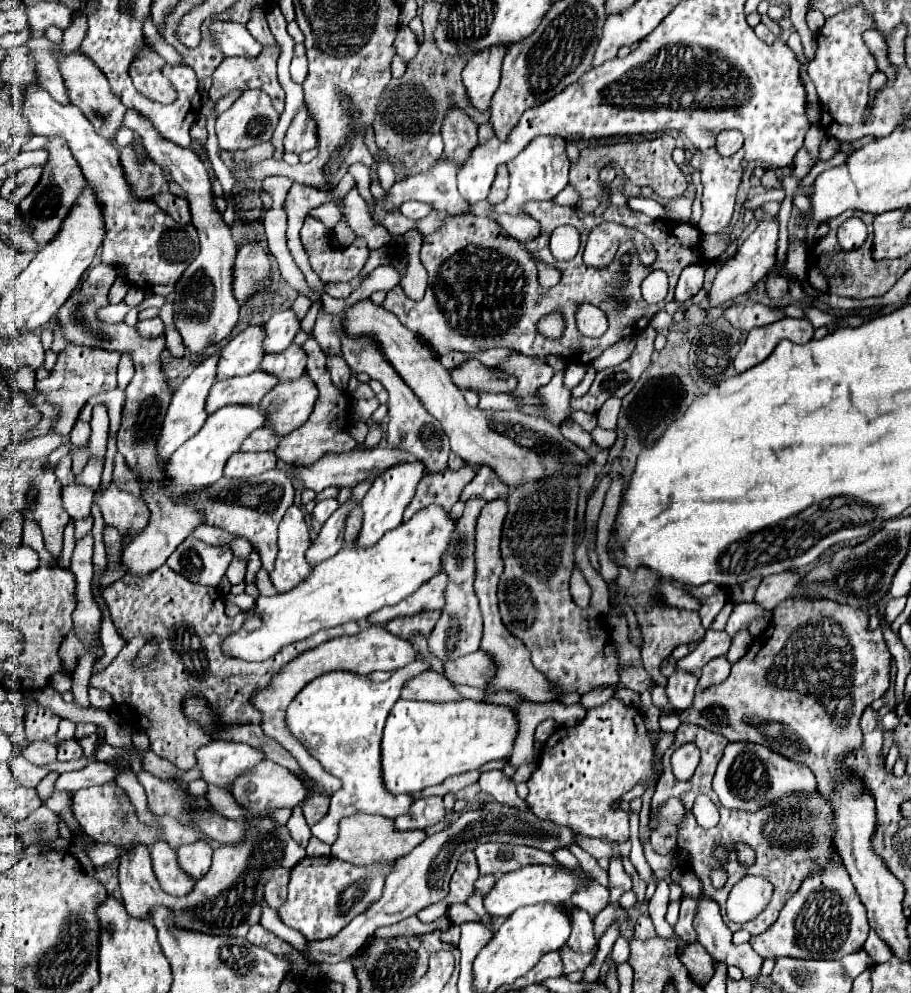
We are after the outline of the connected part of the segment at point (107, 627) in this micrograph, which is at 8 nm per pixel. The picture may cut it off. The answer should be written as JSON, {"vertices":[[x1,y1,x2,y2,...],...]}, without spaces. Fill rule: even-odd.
{"vertices":[[102,613,102,621,100,621,100,641,104,645,104,657,94,665,94,671,100,671,104,667,108,667,114,657,120,653,120,649,124,647,124,641,118,637,116,629,114,629,114,623,112,623,112,617,110,613]]}

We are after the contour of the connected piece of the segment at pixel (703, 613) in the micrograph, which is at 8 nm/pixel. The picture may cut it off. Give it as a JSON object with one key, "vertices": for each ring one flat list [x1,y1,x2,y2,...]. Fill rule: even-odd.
{"vertices":[[704,583,704,585,698,585,698,587,694,587,694,585,688,587,688,593,700,601,698,615,702,619,704,629,708,629,710,623,712,623,712,619,722,609,722,603,726,603,724,589,718,587,716,583]]}

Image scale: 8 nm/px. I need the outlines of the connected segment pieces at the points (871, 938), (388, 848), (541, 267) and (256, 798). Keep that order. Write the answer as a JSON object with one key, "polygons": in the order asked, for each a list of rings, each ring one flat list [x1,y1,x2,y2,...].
{"polygons":[[[870,929,870,935,868,935,866,943,864,943,864,951,870,955,870,959,874,963,884,963,890,957,894,957,892,949,888,945,884,945,884,941,874,933,874,929]],[[352,815,344,817,338,823,338,839,332,843,332,857,350,861,356,865,370,865,374,861,394,861,400,855,410,853,420,841,424,841,426,831,396,831,394,821,380,815]],[[538,263,538,279,542,287,554,287,560,281,560,271,556,267]],[[262,761,260,765,256,765,256,769,240,775,232,783,232,795,238,805,244,805,244,807,252,809,254,813,266,813,268,809,276,809,276,807,292,809,292,807,300,805,308,797,308,785,298,773,278,765,274,761]]]}

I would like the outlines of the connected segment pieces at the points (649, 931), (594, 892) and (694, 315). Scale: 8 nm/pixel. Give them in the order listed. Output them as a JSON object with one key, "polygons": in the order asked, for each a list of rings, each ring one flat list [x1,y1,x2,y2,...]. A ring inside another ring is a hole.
{"polygons":[[[644,913,644,915,638,919,638,923,636,923,636,927,634,927,634,937,642,939,642,941,648,941,648,939,656,937,656,933,654,933,654,927,652,927,652,921,650,921,650,915,648,915,648,913]],[[596,883,592,885,592,889,584,889,584,893,574,893,570,901,594,919,608,905,608,889]],[[688,307,688,311,686,311,686,321,688,321,690,325,702,325,704,319,706,319,706,315,708,315,708,311,702,309,702,307]]]}

